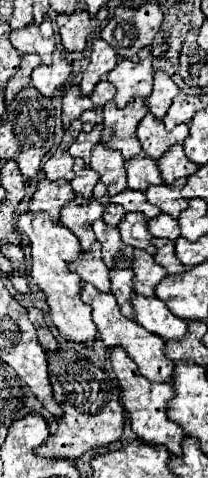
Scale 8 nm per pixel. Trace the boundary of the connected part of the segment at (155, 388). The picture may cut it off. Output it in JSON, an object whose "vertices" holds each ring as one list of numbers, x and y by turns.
{"vertices":[[120,346,110,348,110,360,112,360,112,370,114,370,114,374,120,382,120,388,122,388,122,404,124,404,126,412,130,412,132,430,144,442,162,444,172,454,180,456,182,454,180,444,182,444,182,438,184,438,182,428,176,422,168,420,168,416,166,416,166,404,168,404,170,398,174,398,174,388,168,382,150,382,150,380,146,380,138,372,138,366,134,364,134,360]]}

